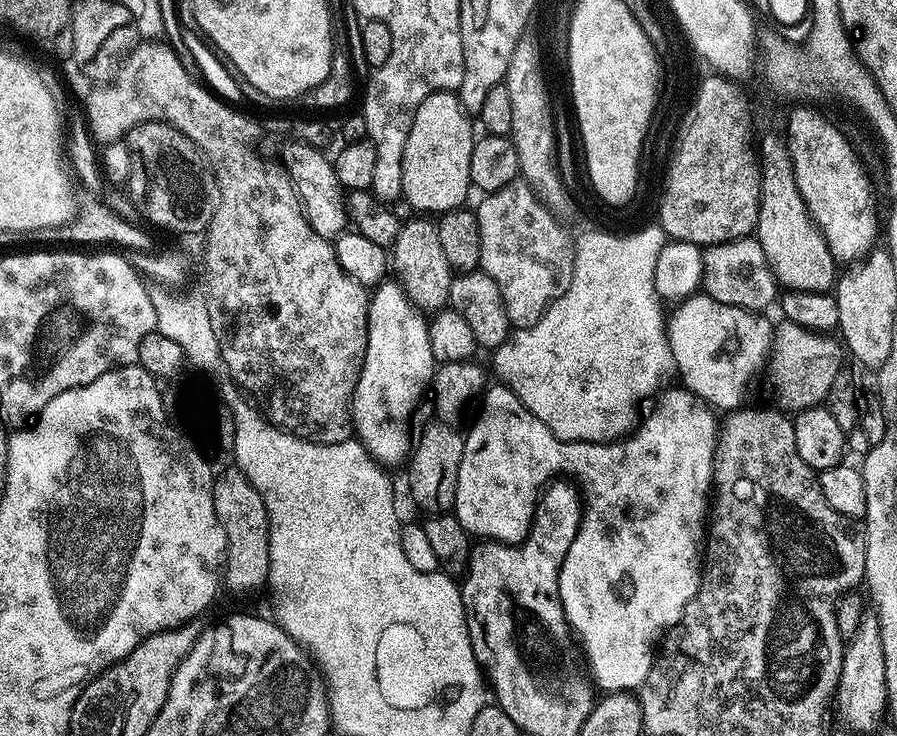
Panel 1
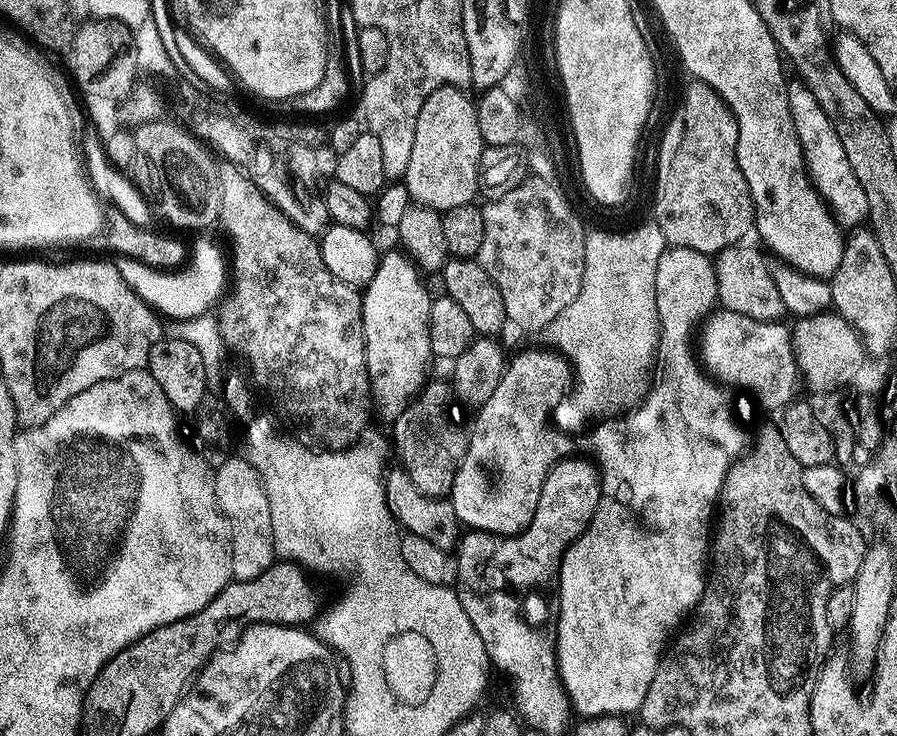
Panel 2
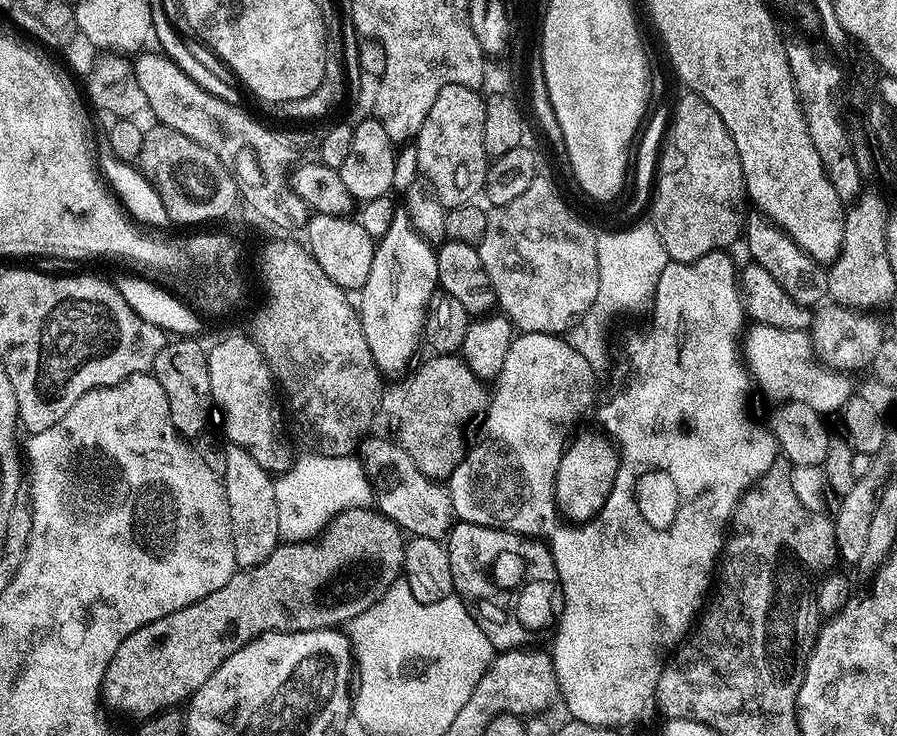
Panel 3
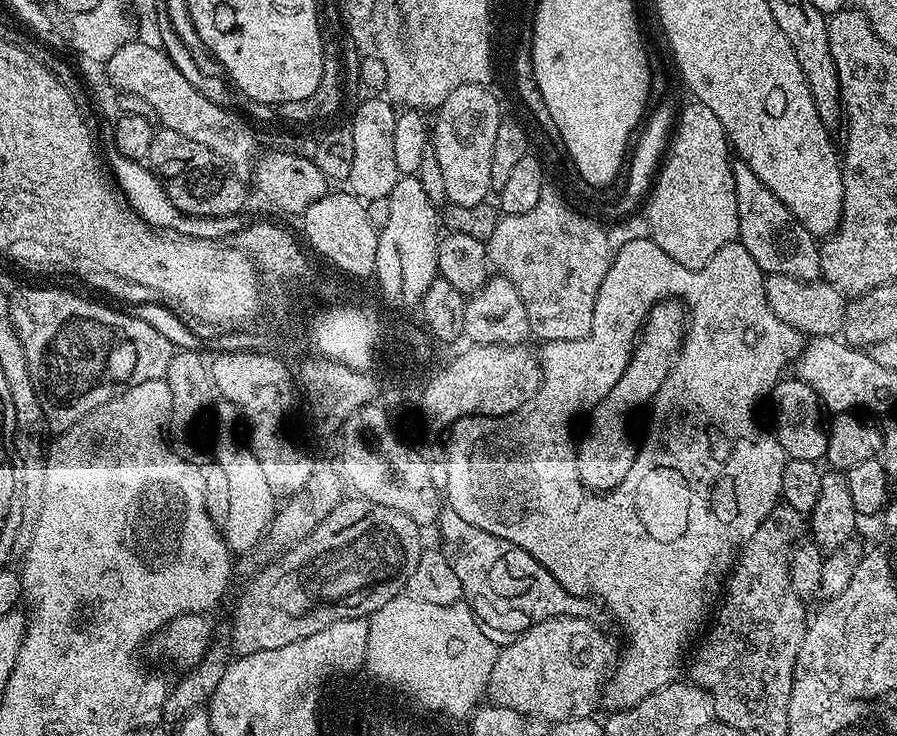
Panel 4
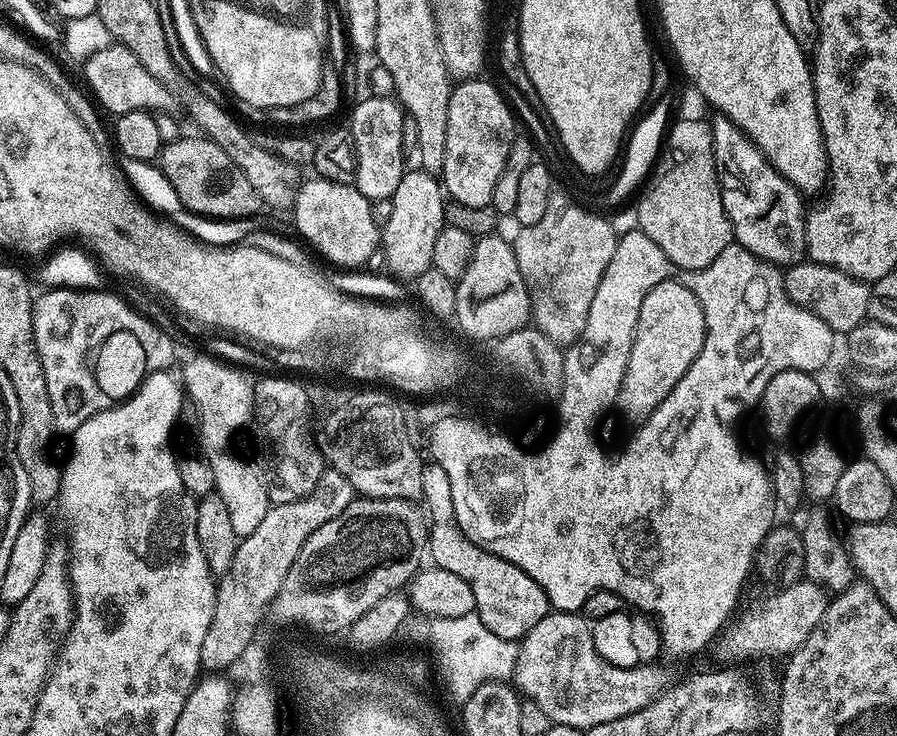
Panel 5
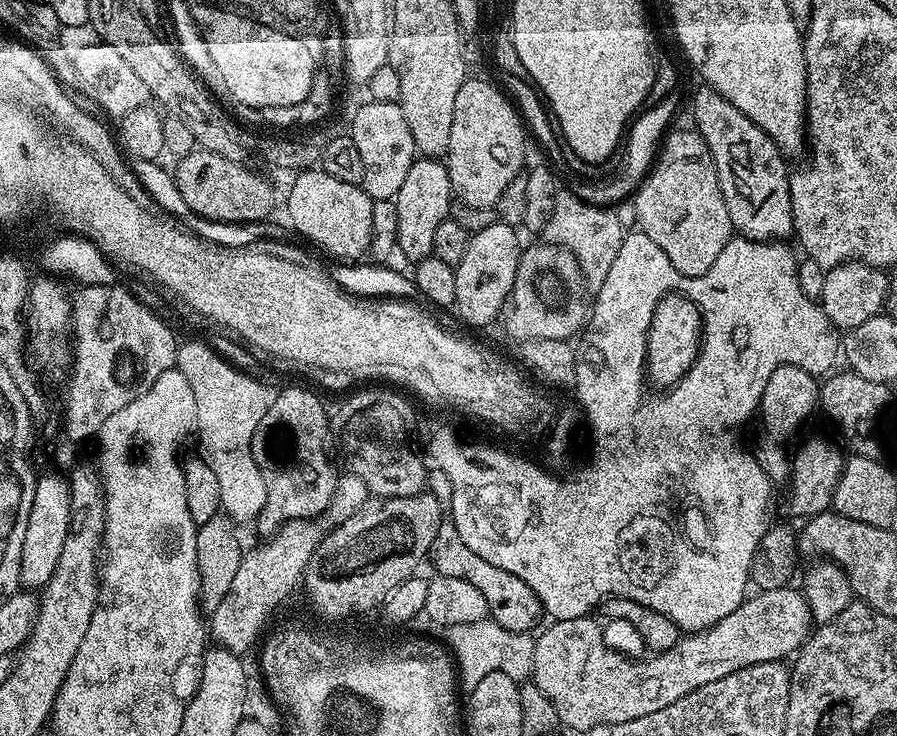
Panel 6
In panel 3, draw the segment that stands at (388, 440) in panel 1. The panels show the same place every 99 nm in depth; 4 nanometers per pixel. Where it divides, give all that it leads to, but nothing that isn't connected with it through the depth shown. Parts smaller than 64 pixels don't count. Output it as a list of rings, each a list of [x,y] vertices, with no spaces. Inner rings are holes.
[[[397,210],[393,216],[393,224],[376,244],[374,262],[370,262],[370,278],[366,278],[364,287],[359,289],[358,311],[362,330],[366,334],[366,342],[374,354],[374,362],[381,373],[400,372],[412,360],[412,355],[422,348],[424,319],[428,313],[428,303],[433,292],[438,288],[438,262],[433,245],[425,240],[415,228],[407,211]]]

